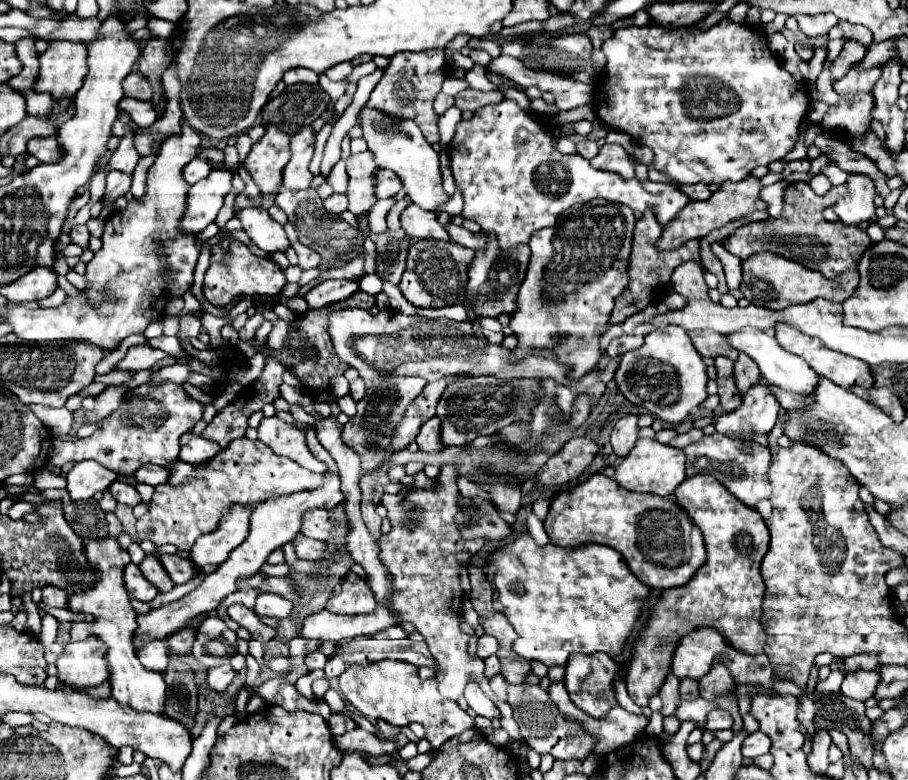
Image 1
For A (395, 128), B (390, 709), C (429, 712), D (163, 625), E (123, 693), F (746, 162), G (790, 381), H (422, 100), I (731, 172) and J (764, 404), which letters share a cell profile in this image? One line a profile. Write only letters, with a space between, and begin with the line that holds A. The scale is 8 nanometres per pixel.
A
B C
D
E
F I
G
H
J

